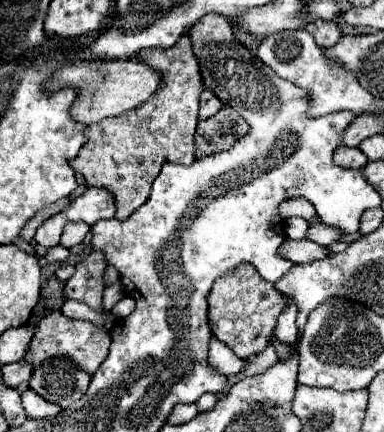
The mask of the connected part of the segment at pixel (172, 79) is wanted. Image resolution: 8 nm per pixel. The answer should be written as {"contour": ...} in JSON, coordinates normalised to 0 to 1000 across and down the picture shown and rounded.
{"contour":[[[487,76],[445,113],[372,113],[346,137],[419,169],[409,215],[352,257],[227,289],[227,331],[185,373],[190,391],[216,400],[232,433],[279,433],[299,451],[299,502],[310,512],[326,512],[388,461],[393,424],[424,377],[451,373],[492,382],[508,373],[503,313],[518,280],[518,225],[534,211],[523,160]]]}

